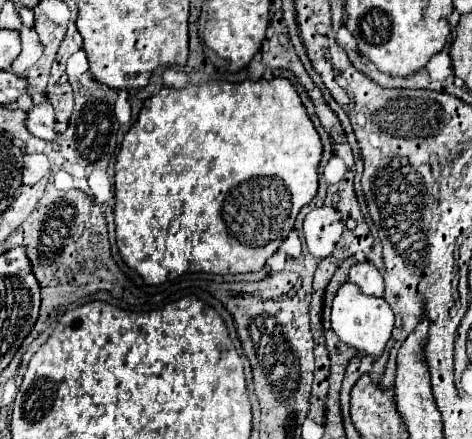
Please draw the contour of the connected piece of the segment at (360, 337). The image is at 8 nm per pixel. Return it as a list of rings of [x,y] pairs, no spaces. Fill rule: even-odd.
[[[344,283],[334,297],[332,329],[340,341],[346,341],[346,345],[354,347],[358,353],[370,355],[370,357],[380,357],[386,341],[392,337],[394,311],[390,309],[390,305],[384,299],[364,295],[364,293],[360,293],[360,289],[356,285]]]

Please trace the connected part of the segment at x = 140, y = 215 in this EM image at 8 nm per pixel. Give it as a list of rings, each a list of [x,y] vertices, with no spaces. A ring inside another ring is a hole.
[[[274,77],[270,81],[260,79],[252,81],[246,79],[242,83],[228,83],[228,81],[208,81],[204,85],[188,85],[184,89],[162,87],[158,95],[144,101],[144,107],[138,115],[138,121],[130,127],[124,135],[122,149],[116,159],[116,183],[114,183],[114,221],[116,221],[116,243],[120,249],[122,259],[128,267],[136,269],[146,283],[162,285],[182,273],[248,273],[260,271],[268,257],[272,257],[280,243],[288,237],[294,229],[294,221],[298,211],[308,205],[316,191],[318,191],[318,165],[322,159],[322,141],[318,131],[314,129],[312,119],[306,113],[306,107],[296,93],[296,87],[286,77]]]

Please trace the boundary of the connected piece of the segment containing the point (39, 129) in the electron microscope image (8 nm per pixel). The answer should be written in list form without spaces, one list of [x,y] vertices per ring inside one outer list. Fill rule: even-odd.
[[[44,101],[42,105],[36,105],[28,111],[28,121],[26,127],[30,133],[34,133],[36,137],[44,139],[44,141],[54,141],[56,139],[56,129],[54,129],[56,117],[54,117],[54,109],[48,101]]]

